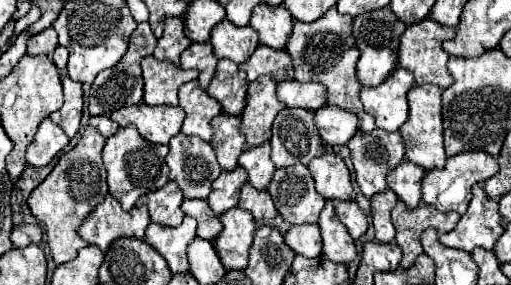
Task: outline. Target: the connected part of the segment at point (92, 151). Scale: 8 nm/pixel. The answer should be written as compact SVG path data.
M88 126L84 130L82 138L78 140L78 144L70 152L62 154L62 158L58 160L54 170L46 176L46 180L42 184L38 184L34 188L34 192L28 198L28 206L34 214L34 218L46 228L48 246L50 246L54 262L58 262L58 264L74 260L76 252L88 246L88 242L84 242L76 230L82 224L82 220L92 212L92 208L100 200L104 200L104 196L108 192L106 168L104 168L102 156L100 156L104 144L106 144L106 138L100 136L100 132L96 132L96 128Z

